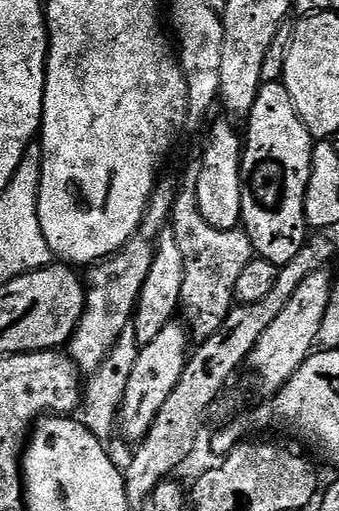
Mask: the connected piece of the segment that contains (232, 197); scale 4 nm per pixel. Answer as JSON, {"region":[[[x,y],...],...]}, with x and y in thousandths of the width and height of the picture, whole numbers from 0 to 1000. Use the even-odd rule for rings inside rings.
{"region":[[[670,233],[634,237],[611,260],[611,286],[581,342],[581,405],[605,436],[637,444],[693,444],[711,432],[711,342],[705,317],[717,313],[711,260]]]}

